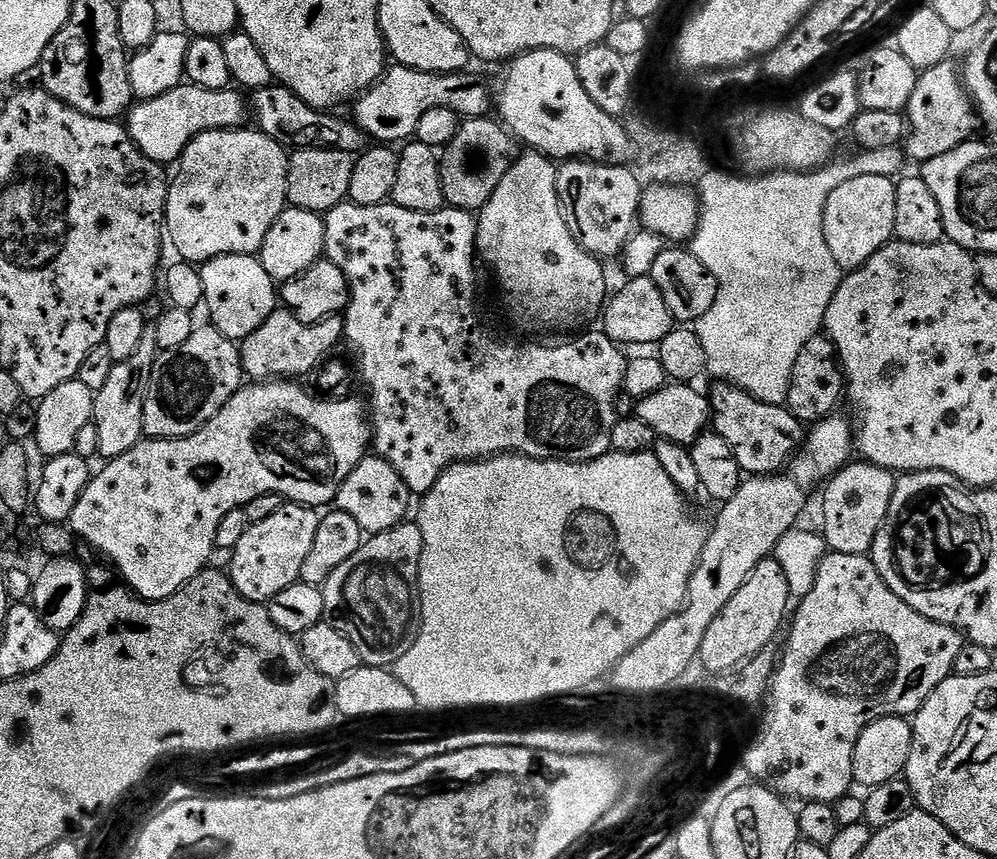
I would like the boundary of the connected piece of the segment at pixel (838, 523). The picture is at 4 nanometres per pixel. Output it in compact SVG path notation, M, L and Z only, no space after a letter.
M849 462L823 485L824 528L822 535L827 547L842 554L871 553L878 530L890 510L897 477L889 468L867 462Z

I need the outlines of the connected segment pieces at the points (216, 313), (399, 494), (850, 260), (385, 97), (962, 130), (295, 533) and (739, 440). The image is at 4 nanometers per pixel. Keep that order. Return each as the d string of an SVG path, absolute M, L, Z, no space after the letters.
M226 254L199 265L204 287L203 307L208 308L211 327L223 336L243 342L278 308L278 284L266 274L266 266L256 256Z
M369 454L362 462L358 462L358 466L354 466L354 470L350 470L346 482L342 482L338 490L334 504L339 511L350 514L350 518L358 522L365 534L375 534L388 532L405 523L408 499L410 493L406 482L402 482L402 474L398 474L398 470L394 470L394 466L390 466L390 462L382 457Z
M866 174L842 182L838 190L830 194L824 211L826 246L834 254L841 270L861 268L882 246L892 243L896 235L894 226L894 198L896 185L892 176Z
M392 66L385 71L380 80L374 87L361 94L355 101L356 113L354 119L356 125L376 142L383 142L385 145L392 146L399 142L408 142L413 139L418 130L418 122L422 122L423 116L429 110L435 108L445 108L454 110L456 115L461 118L484 118L489 115L488 112L494 108L494 92L487 88L476 76L471 76L471 71L447 72L439 76L433 72L419 72L413 68L401 68Z
M951 59L943 60L938 66L923 69L917 75L914 94L910 94L906 109L906 135L902 141L909 161L938 158L938 154L946 154L960 144L967 144L975 133L972 131L978 128L978 113L972 97L964 91L961 73L952 63Z
M281 503L274 514L249 523L246 534L233 549L233 562L230 567L232 585L242 594L242 598L255 604L267 605L282 590L297 583L302 574L302 562L310 555L314 534L318 534L321 513L302 504Z
M727 382L713 385L710 391L710 424L718 435L726 438L730 450L734 450L741 473L771 476L781 471L804 443L805 425L779 403L754 398Z

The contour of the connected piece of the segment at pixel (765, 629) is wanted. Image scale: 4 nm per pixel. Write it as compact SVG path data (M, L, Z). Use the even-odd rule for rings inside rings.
M774 558L758 562L750 578L746 578L742 590L738 590L738 594L734 594L734 598L726 602L722 614L718 614L718 618L710 622L710 630L706 630L706 638L702 638L698 657L704 667L715 674L731 673L769 647L780 623L782 628L789 615L788 600L790 601L790 593L786 575L782 572L779 562Z

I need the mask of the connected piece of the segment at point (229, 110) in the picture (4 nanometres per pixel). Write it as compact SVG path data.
M185 82L174 90L166 90L166 94L158 94L158 98L133 103L126 113L126 127L130 138L146 158L161 166L175 165L198 134L245 127L247 120L244 119L249 119L250 104L239 94L232 86L222 90L202 90L202 86Z

